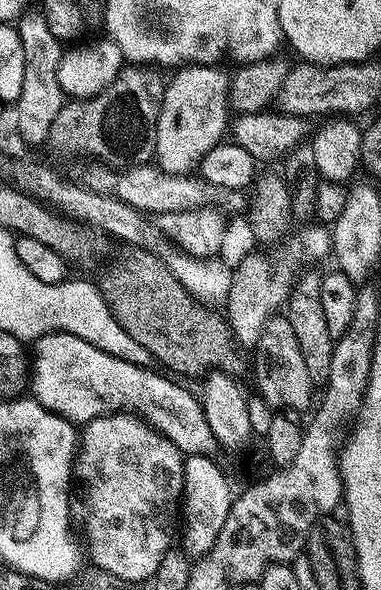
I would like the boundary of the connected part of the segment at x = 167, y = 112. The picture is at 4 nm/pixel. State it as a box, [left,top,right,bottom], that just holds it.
[154,65,229,174]

